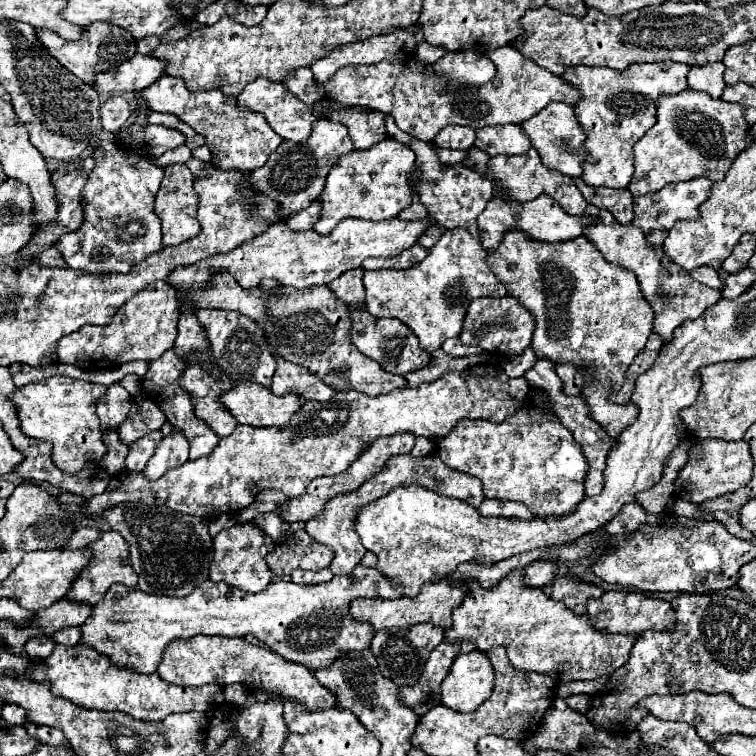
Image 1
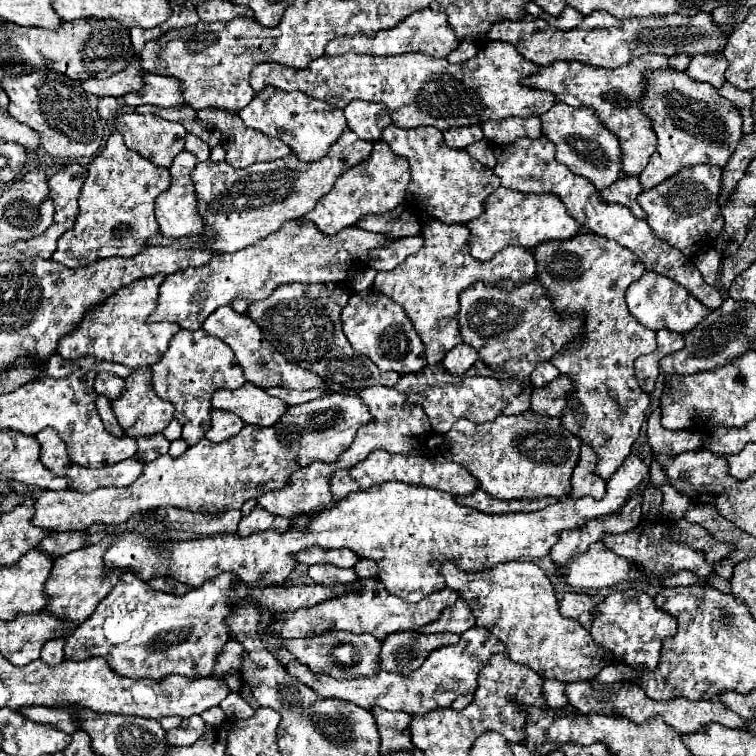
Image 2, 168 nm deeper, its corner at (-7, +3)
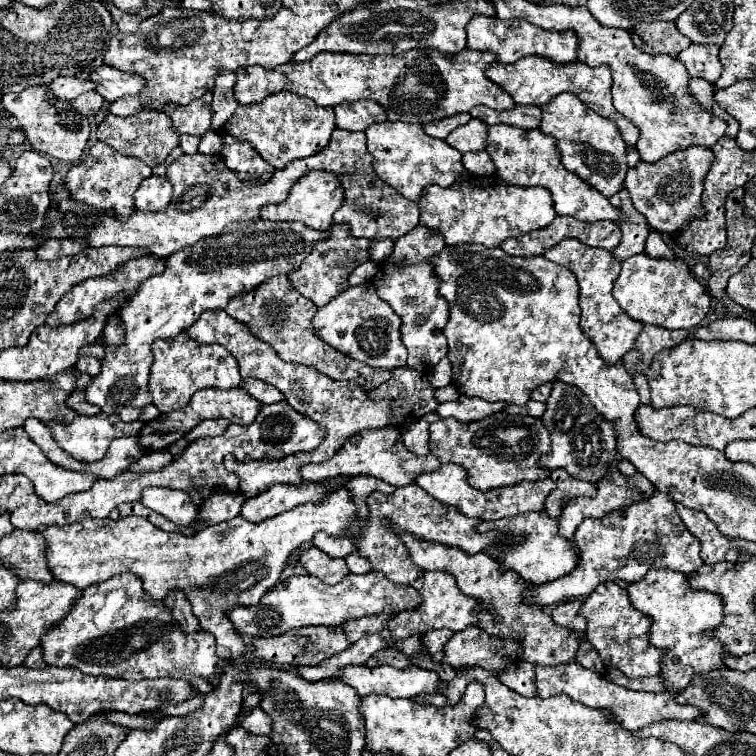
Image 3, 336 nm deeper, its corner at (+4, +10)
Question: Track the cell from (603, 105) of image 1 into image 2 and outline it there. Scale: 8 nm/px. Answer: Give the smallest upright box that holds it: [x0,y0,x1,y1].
[523,53,671,177]

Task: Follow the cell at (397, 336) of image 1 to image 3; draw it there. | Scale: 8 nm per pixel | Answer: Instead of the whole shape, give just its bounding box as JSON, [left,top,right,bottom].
[312,282,408,370]

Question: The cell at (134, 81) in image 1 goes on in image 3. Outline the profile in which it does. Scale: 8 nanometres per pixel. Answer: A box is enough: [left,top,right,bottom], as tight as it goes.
[48,76,96,100]

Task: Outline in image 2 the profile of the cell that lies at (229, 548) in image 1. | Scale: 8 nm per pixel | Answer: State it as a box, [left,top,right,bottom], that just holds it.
[237,505,291,535]

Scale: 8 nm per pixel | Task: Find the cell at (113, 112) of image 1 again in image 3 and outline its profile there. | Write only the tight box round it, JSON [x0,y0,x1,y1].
[72,90,104,116]

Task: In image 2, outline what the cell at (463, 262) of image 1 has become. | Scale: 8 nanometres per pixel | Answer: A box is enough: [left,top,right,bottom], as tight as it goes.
[373,221,535,365]

